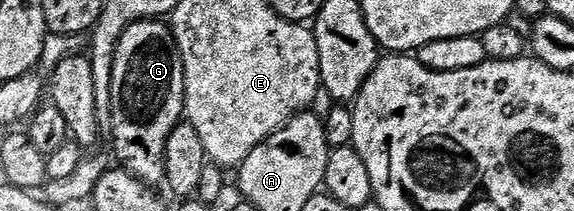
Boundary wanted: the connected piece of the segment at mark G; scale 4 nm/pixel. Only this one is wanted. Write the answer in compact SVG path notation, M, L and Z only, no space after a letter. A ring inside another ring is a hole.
M163 19L138 21L130 25L121 36L118 47L118 64L124 67L124 81L119 81L118 88L124 91L124 104L128 107L128 120L117 119L114 125L116 150L114 156L120 160L131 176L136 176L143 184L160 186L165 183L165 156L167 146L173 139L173 132L182 123L184 111L184 95L186 94L186 78L184 77L184 59L180 53L180 45L176 42L176 34Z

